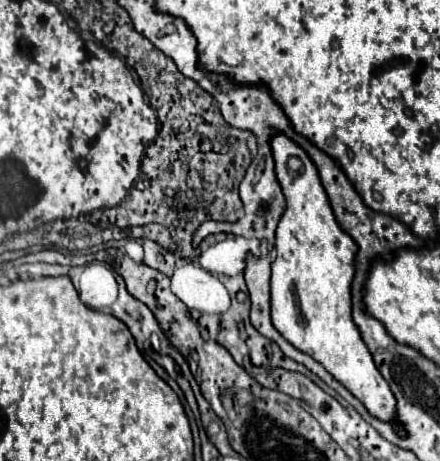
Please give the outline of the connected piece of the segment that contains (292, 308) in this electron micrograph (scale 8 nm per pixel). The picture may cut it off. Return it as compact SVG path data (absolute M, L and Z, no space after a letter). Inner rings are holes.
M274 133L270 139L270 149L274 153L274 171L278 177L278 183L282 187L282 193L286 197L286 211L278 223L276 229L276 259L272 263L272 325L278 329L278 333L290 341L298 351L310 355L318 363L324 365L328 373L332 373L354 397L358 397L366 409L378 417L378 419L392 419L396 415L396 399L386 383L386 379L380 375L380 371L374 365L374 359L362 341L362 335L352 321L352 293L350 285L354 279L354 259L358 253L358 245L354 239L342 231L338 225L334 211L330 207L328 195L322 187L322 181L318 177L318 169L314 161L306 155L306 151L296 143L290 141L284 133ZM288 157L300 157L302 159L302 169L290 171L286 161Z

